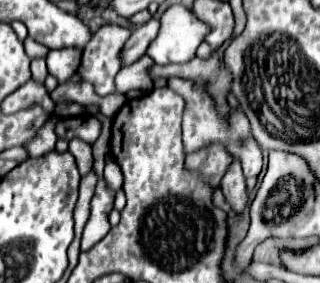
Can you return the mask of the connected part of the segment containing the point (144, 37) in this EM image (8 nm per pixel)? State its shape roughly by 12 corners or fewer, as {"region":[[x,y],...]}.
{"region":[[156,18],[138,26],[120,52],[122,66],[144,56],[156,38],[160,22]]}

